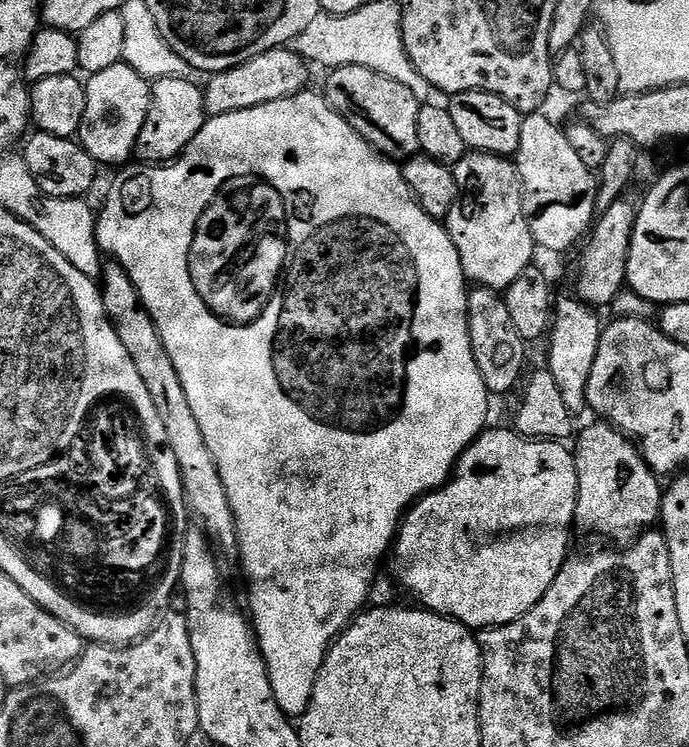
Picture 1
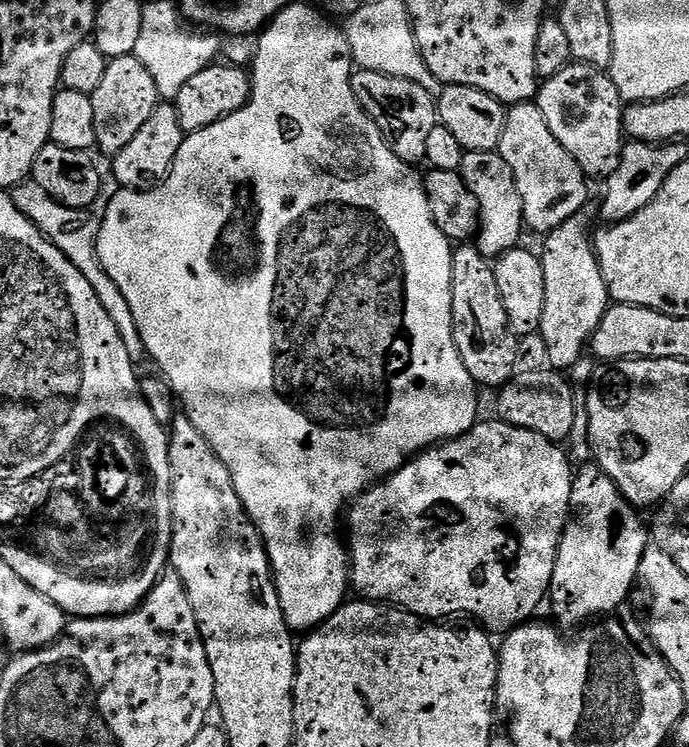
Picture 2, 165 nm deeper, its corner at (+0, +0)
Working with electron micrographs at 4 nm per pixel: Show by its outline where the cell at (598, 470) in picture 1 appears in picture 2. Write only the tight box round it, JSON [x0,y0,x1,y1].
[550,462,650,630]

